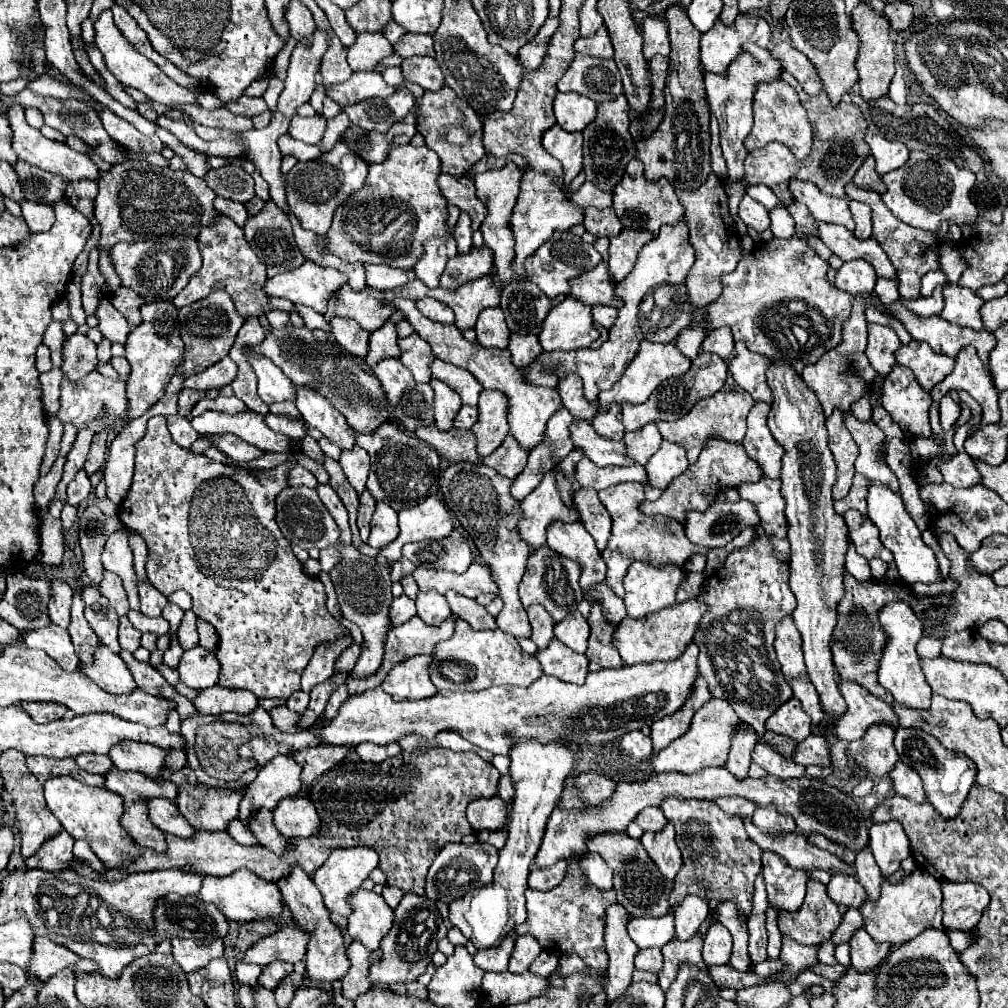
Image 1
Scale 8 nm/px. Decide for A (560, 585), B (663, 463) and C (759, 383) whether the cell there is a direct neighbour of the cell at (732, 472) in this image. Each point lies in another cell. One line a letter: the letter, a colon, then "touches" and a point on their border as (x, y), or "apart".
A: apart
B: touches (676, 478)
C: apart

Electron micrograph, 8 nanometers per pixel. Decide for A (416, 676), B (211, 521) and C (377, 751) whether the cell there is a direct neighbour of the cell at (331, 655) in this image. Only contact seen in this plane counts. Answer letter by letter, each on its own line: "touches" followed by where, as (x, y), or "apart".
A: apart
B: touches (312, 654)
C: apart

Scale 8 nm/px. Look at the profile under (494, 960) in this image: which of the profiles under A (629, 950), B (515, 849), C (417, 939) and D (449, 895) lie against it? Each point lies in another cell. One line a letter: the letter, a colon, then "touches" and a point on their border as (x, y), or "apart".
A: apart
B: touches (498, 944)
C: apart
D: apart

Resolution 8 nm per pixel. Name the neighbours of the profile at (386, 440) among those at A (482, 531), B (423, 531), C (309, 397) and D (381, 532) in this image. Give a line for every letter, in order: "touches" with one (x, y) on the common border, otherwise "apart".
A: touches (438, 485)
B: touches (417, 503)
C: touches (353, 436)
D: touches (388, 504)

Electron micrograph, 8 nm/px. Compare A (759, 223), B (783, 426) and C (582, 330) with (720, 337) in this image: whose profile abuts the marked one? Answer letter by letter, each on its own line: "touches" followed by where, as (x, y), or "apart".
A: apart
B: apart
C: apart

